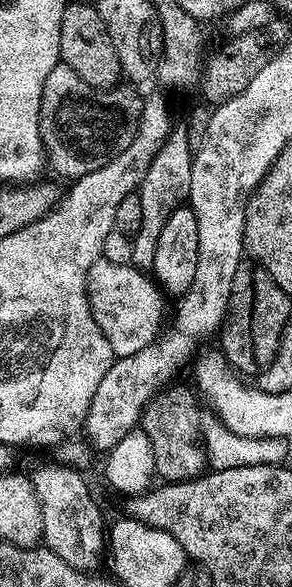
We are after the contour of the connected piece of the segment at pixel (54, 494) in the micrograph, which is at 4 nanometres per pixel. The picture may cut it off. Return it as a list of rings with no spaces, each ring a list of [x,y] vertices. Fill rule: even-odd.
[[[50,463],[31,473],[35,495],[43,515],[43,545],[73,569],[93,571],[107,553],[107,525],[101,522],[101,509],[89,494],[89,485],[82,474],[65,465]]]

